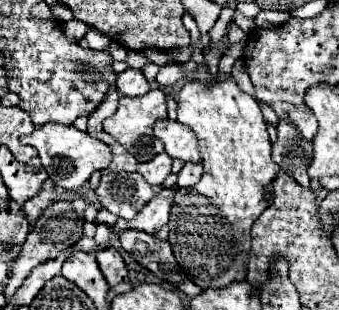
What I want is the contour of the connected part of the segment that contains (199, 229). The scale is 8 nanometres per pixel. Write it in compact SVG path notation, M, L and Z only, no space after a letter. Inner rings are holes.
M232 75L214 77L212 83L188 81L178 97L178 123L190 127L198 139L204 173L192 189L178 189L170 211L170 245L178 265L200 289L226 287L232 281L246 279L248 253L250 253L250 227L258 215L270 205L264 199L264 187L276 179L280 167L272 159L272 145L268 125L262 117L258 101L244 93Z

